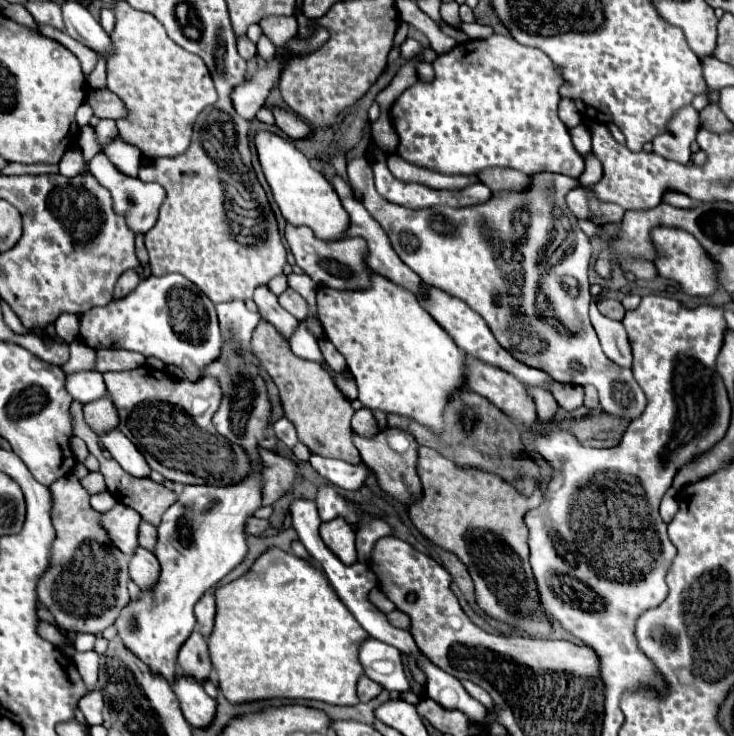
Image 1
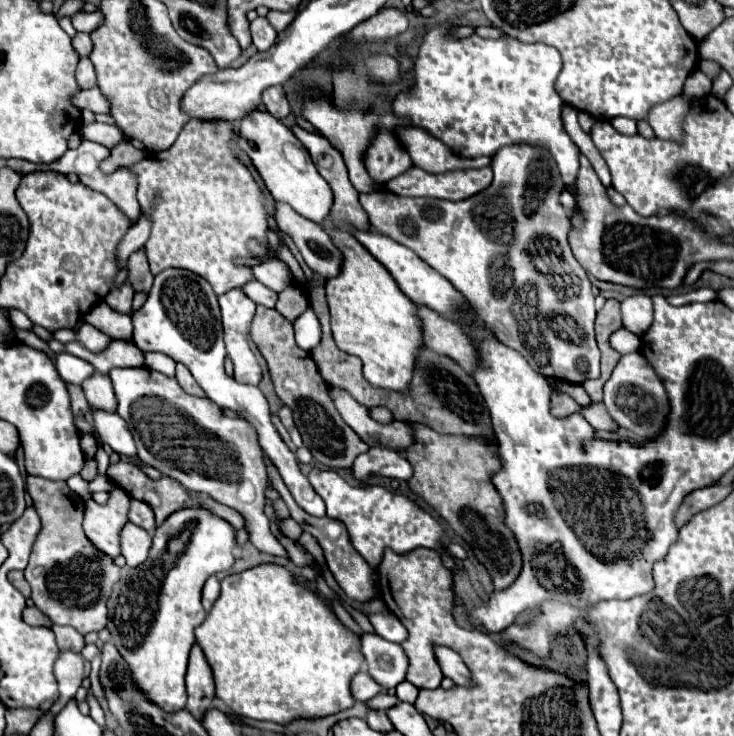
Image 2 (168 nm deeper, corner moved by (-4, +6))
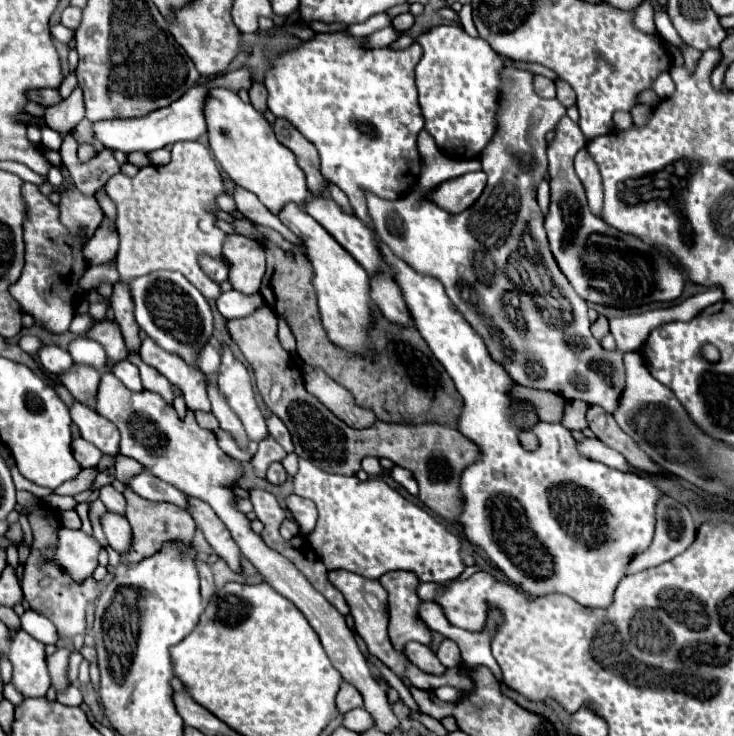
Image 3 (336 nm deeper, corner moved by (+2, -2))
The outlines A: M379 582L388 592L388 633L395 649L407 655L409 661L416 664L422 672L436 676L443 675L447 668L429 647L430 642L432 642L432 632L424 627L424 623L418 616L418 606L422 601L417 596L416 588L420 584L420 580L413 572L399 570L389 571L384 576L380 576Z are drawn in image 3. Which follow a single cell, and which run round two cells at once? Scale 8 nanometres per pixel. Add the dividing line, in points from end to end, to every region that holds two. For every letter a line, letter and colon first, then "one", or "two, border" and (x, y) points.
A: two, border (428, 645), (415, 640), (409, 640), (403, 646), (404, 652)

